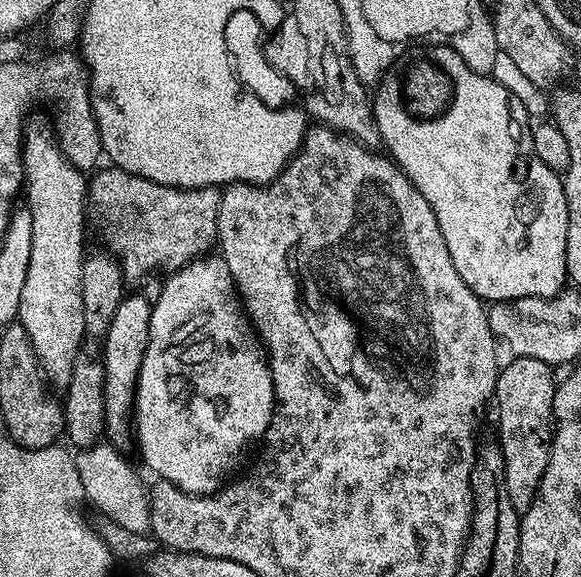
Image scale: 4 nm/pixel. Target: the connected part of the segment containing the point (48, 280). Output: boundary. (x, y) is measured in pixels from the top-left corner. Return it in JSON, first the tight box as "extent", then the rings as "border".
{"extent":[18,129,88,388],"border":[[[29,129],[24,135],[24,145],[22,149],[24,151],[24,181],[26,183],[26,198],[28,194],[26,208],[32,217],[32,243],[30,244],[30,264],[26,268],[26,284],[22,287],[22,304],[20,305],[20,316],[18,321],[22,324],[22,328],[26,328],[26,336],[30,336],[30,344],[38,356],[40,369],[44,371],[45,379],[47,379],[53,387],[60,386],[59,388],[66,388],[70,384],[70,376],[74,372],[76,356],[81,353],[83,347],[80,345],[82,345],[83,342],[86,342],[84,321],[82,320],[82,268],[84,267],[84,260],[86,257],[86,249],[84,250],[84,214],[86,218],[88,182],[86,181],[85,171],[74,168],[74,164],[70,164],[70,160],[66,160],[66,156],[61,152],[51,129]]]}

